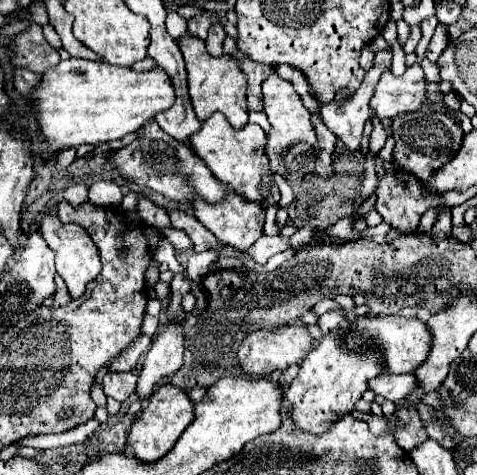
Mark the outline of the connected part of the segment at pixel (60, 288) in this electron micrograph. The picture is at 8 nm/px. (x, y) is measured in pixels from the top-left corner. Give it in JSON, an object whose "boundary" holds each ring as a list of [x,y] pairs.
{"boundary":[[[59,275],[55,277],[55,283],[57,283],[55,295],[49,297],[49,299],[45,299],[45,305],[65,305],[67,301],[71,301],[71,297],[67,293],[67,287],[65,287],[65,283],[63,283],[63,279]]]}

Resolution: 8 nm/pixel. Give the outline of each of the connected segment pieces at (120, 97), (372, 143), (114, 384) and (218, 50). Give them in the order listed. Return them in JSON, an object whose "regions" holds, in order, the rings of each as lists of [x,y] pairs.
{"regions":[[[[71,57],[43,73],[43,79],[37,85],[33,99],[37,99],[35,109],[39,109],[39,125],[41,125],[41,133],[49,141],[49,149],[61,151],[61,149],[79,147],[79,145],[99,145],[113,139],[121,139],[127,133],[135,133],[157,113],[173,107],[175,93],[173,93],[169,75],[163,69],[153,67],[151,71],[137,73],[131,67],[117,67],[117,65],[109,65],[101,61]]],[[[371,117],[371,125],[373,125],[373,131],[369,137],[369,149],[371,149],[371,153],[377,153],[387,141],[387,131],[385,131],[379,117]]],[[[137,369],[129,373],[107,373],[103,379],[103,389],[105,395],[123,403],[135,391],[135,383],[137,383]]],[[[213,25],[211,29],[209,29],[209,37],[207,37],[207,51],[213,55],[213,57],[221,57],[223,55],[223,41],[225,41],[225,37],[227,37],[227,33],[225,33],[225,29],[223,29],[223,25]]]]}

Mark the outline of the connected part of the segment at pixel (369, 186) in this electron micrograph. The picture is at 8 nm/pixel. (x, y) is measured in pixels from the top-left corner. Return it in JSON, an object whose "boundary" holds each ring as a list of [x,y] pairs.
{"boundary":[[[367,157],[365,161],[365,179],[363,179],[363,187],[361,187],[361,193],[363,193],[363,199],[367,195],[371,195],[377,187],[377,175],[375,175],[375,167],[373,167],[373,159]]]}

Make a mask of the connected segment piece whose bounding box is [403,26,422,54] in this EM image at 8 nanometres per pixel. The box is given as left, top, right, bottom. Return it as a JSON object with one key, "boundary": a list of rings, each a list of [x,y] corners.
{"boundary":[[[411,26],[411,32],[408,40],[403,46],[403,50],[406,54],[412,53],[416,50],[416,47],[422,37],[422,32],[419,26]]]}

